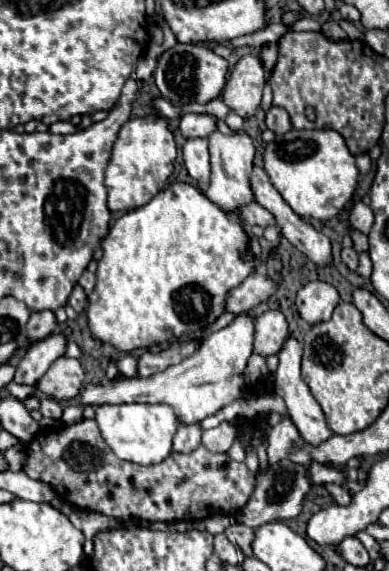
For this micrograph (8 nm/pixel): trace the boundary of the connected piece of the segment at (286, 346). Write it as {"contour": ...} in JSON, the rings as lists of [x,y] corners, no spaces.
{"contour":[[[288,336],[288,338],[284,340],[284,344],[282,344],[278,356],[280,356],[280,366],[278,366],[276,374],[274,374],[274,378],[276,378],[276,388],[274,388],[274,392],[284,398],[286,406],[288,406],[288,414],[290,414],[292,422],[296,424],[298,432],[302,434],[302,438],[304,438],[306,442],[312,442],[314,446],[318,446],[320,442],[324,442],[324,438],[330,438],[332,432],[330,432],[330,428],[326,426],[322,408],[318,406],[318,402],[314,400],[314,396],[310,394],[308,386],[304,384],[304,380],[302,380],[302,376],[300,376],[302,344],[300,344],[298,340],[294,340],[292,336]]]}

